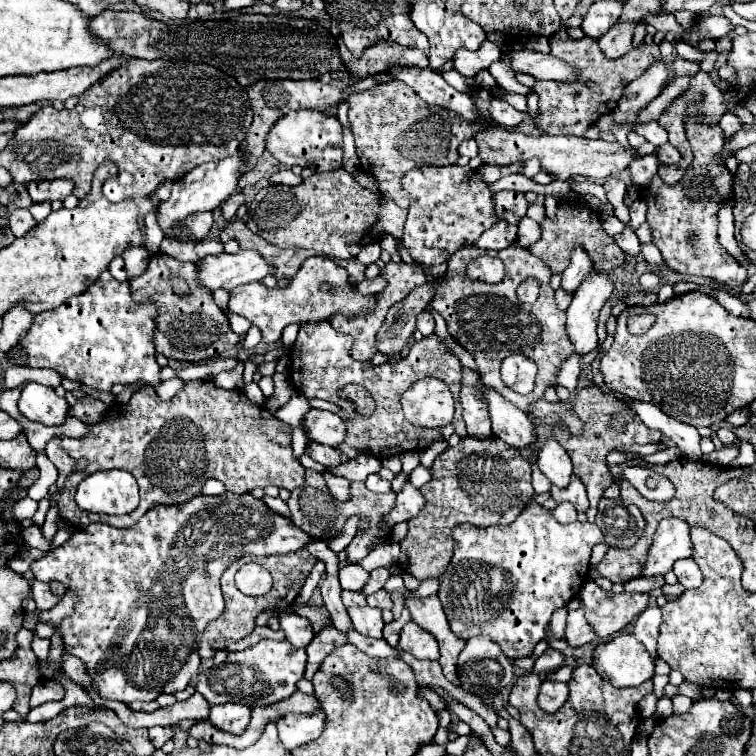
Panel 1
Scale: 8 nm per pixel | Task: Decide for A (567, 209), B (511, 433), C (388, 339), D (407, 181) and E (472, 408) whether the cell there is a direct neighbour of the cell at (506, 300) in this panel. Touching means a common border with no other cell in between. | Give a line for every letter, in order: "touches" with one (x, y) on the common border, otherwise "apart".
A: touches (541, 260)
B: touches (502, 397)
C: touches (434, 291)
D: touches (458, 250)
E: touches (480, 377)

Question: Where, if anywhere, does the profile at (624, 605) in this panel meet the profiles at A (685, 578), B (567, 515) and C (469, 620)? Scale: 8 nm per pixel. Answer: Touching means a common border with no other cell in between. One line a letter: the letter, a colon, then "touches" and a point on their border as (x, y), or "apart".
A: apart
B: apart
C: touches (583, 586)

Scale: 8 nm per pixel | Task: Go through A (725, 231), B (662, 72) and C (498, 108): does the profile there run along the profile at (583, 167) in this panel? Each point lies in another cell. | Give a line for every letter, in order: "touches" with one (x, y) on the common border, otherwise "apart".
A: apart
B: touches (621, 143)
C: touches (499, 125)

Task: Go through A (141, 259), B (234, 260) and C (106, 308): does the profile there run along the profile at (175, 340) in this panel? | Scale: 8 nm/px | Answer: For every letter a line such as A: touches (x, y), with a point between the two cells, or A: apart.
A: touches (143, 271)
B: touches (197, 279)
C: touches (143, 303)

